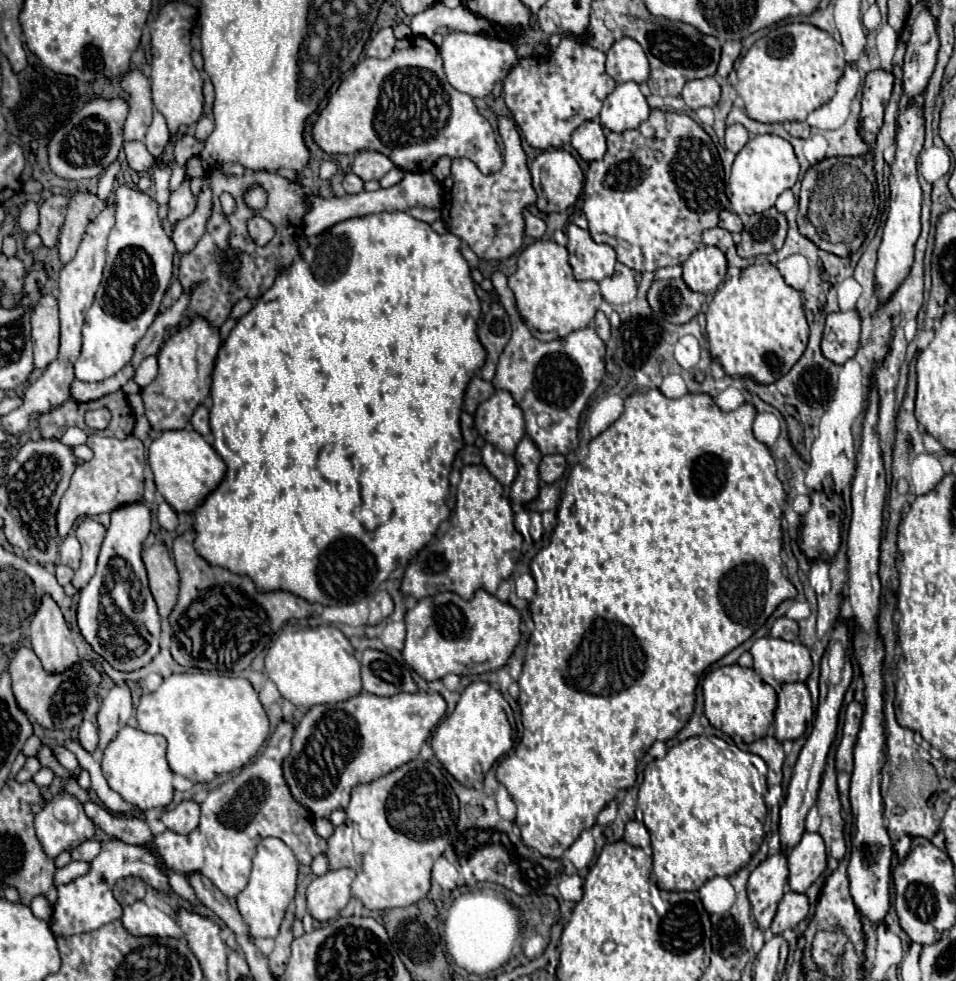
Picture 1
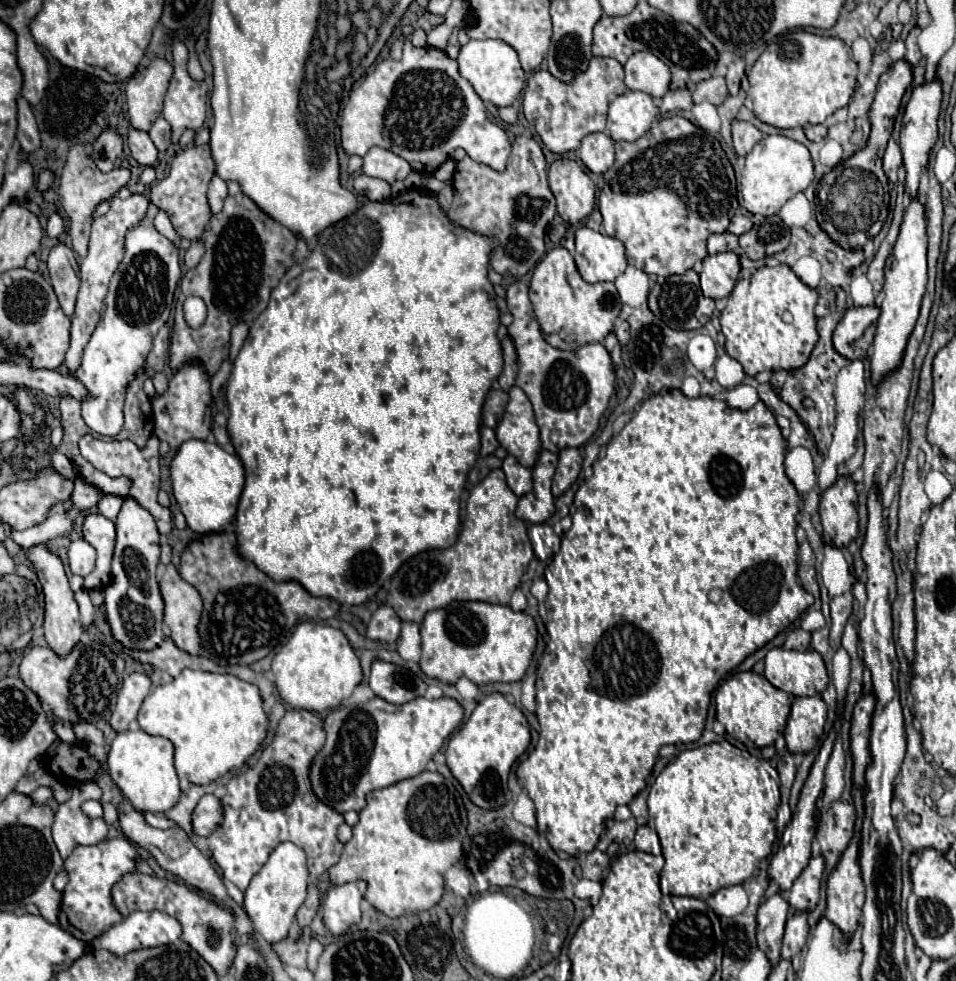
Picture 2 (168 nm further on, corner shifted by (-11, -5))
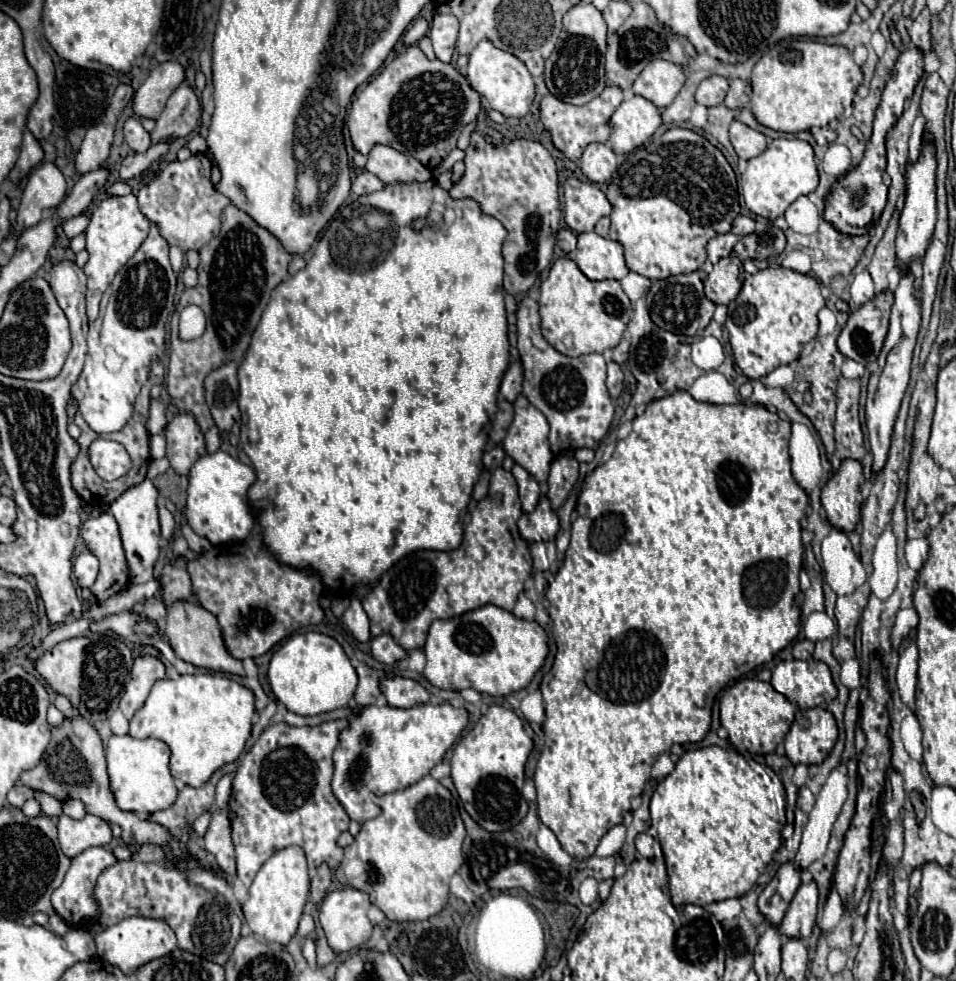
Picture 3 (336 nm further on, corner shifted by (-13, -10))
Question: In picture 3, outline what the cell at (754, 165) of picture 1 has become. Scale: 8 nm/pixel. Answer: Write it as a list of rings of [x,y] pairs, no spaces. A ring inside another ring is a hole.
[[[775,139],[767,145],[767,149],[749,159],[745,173],[741,175],[743,183],[743,195],[745,195],[745,205],[751,213],[761,215],[765,219],[777,219],[787,211],[787,207],[801,195],[809,195],[815,191],[819,183],[817,175],[817,165],[813,159],[813,149],[809,143],[799,141],[799,139]]]

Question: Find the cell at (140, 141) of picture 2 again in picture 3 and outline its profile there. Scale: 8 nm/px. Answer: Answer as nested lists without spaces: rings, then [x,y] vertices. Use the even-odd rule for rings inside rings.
[[[133,117],[127,119],[125,121],[125,127],[123,127],[123,133],[125,133],[125,141],[129,143],[129,147],[135,153],[145,153],[153,145],[149,133],[141,127],[139,119],[133,119]]]

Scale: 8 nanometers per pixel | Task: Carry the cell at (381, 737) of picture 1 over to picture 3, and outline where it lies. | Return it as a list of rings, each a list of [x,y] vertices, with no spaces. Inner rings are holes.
[[[425,703],[425,705],[415,705],[411,709],[397,709],[389,705],[363,707],[355,717],[349,717],[349,727],[339,733],[339,745],[333,751],[335,773],[331,779],[331,789],[335,799],[343,805],[343,809],[353,821],[361,823],[361,821],[373,819],[373,817],[365,817],[365,810],[381,812],[381,809],[372,798],[371,803],[365,805],[365,787],[373,795],[385,795],[385,793],[405,789],[417,783],[443,759],[445,751],[459,739],[465,727],[467,727],[467,711],[463,707],[455,709],[451,703],[443,703],[443,705]]]

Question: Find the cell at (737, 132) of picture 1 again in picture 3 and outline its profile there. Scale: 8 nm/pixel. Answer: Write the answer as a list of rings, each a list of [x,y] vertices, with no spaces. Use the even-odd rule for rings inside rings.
[[[733,121],[729,127],[729,137],[735,153],[741,159],[753,159],[767,147],[767,137],[739,121]]]

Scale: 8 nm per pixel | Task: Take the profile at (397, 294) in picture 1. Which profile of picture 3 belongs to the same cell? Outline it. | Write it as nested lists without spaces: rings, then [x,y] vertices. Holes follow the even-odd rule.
[[[425,181],[425,183],[395,183],[395,185],[385,185],[381,191],[371,193],[371,195],[363,195],[359,199],[355,199],[353,203],[345,205],[339,209],[339,213],[335,215],[335,219],[329,223],[327,231],[323,233],[323,237],[319,239],[313,257],[307,261],[307,265],[297,271],[293,277],[289,277],[287,281],[283,281],[281,285],[277,285],[273,289],[271,301],[265,307],[261,321],[257,323],[257,329],[253,333],[251,345],[245,353],[245,359],[239,365],[239,409],[241,409],[241,447],[243,451],[249,455],[257,479],[255,483],[249,487],[249,503],[251,509],[255,513],[255,523],[261,527],[261,537],[265,543],[265,549],[273,553],[273,557],[279,563],[285,563],[287,567],[297,567],[297,569],[307,569],[313,571],[315,575],[321,577],[321,581],[325,583],[327,589],[331,591],[339,591],[339,593],[347,593],[351,591],[351,587],[355,585],[371,585],[375,583],[387,569],[391,569],[399,559],[403,559],[405,555],[413,553],[413,551],[421,551],[421,549],[433,549],[433,551],[453,551],[453,547],[461,545],[463,539],[463,515],[465,515],[465,507],[471,499],[471,491],[473,485],[477,483],[483,463],[481,463],[481,455],[483,455],[483,447],[491,429],[491,421],[493,415],[497,413],[497,391],[499,391],[499,383],[501,383],[501,375],[507,371],[509,367],[509,341],[507,341],[507,317],[505,317],[505,307],[503,307],[503,287],[501,287],[501,279],[503,279],[503,255],[501,255],[501,243],[505,239],[507,231],[505,227],[481,213],[481,209],[477,207],[477,201],[473,199],[451,199],[447,191],[443,191],[435,181]]]

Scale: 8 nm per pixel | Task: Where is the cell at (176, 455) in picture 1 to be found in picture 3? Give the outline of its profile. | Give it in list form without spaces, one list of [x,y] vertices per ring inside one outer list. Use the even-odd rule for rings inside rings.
[[[215,451],[201,455],[189,471],[189,487],[187,487],[187,507],[185,517],[191,529],[209,539],[213,545],[241,541],[253,529],[253,511],[247,501],[247,489],[255,481],[255,471],[227,455],[225,451]]]

